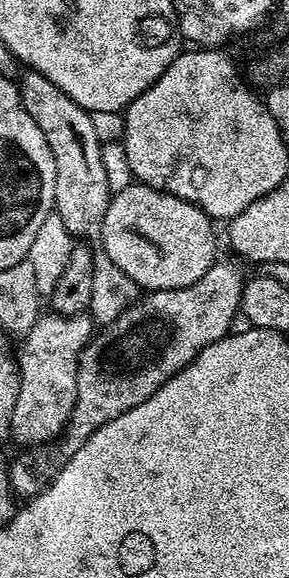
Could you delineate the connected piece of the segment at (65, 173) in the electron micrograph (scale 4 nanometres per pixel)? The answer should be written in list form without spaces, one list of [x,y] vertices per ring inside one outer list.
[[[27,69],[25,73],[16,82],[18,95],[28,116],[36,120],[36,128],[44,132],[44,140],[48,140],[48,148],[52,148],[52,160],[56,160],[54,210],[60,220],[64,220],[64,228],[68,228],[75,240],[101,239],[104,212],[108,212],[112,193],[101,156],[103,143],[96,136],[90,119],[91,113],[76,104],[76,100],[60,92],[60,88],[56,88],[56,84],[52,84],[52,80],[40,72]]]

